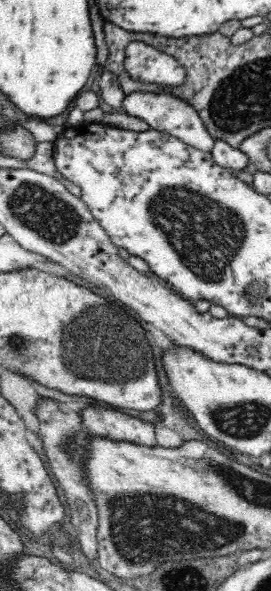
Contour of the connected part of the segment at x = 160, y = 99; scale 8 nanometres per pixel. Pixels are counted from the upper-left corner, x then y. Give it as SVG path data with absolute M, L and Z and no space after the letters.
M134 91L123 96L121 100L123 113L137 117L148 123L151 129L164 131L178 137L185 143L199 148L201 151L212 153L215 140L204 126L204 122L191 105L171 94L156 94L153 92Z

